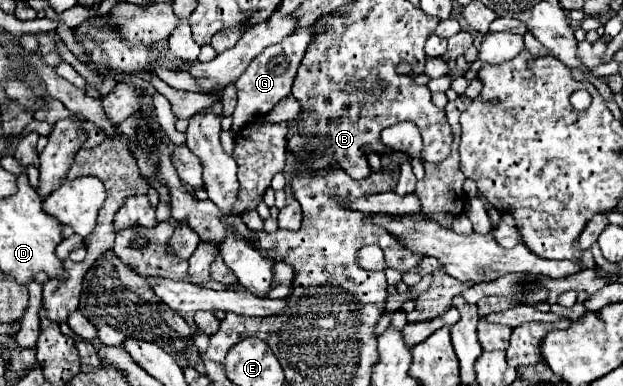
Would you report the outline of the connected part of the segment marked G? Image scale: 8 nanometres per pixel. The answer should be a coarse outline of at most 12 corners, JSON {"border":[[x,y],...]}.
{"border":[[317,29],[267,47],[235,81],[233,131],[291,93]]}

